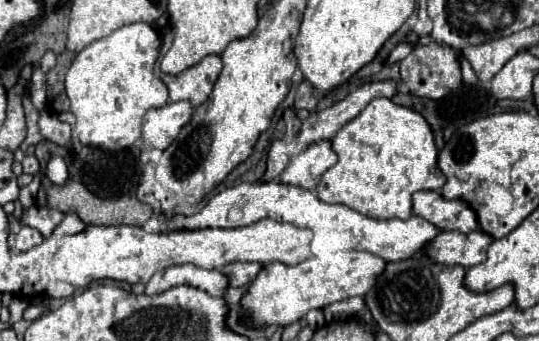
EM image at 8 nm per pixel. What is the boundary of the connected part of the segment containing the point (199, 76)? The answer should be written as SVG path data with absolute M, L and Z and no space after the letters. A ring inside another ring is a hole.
M207 55L197 65L177 73L167 75L163 71L157 71L159 79L169 87L171 101L191 101L193 105L201 105L211 95L213 83L223 67L223 61L219 55Z

